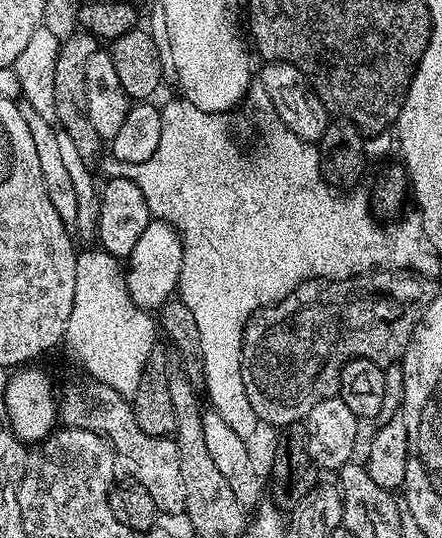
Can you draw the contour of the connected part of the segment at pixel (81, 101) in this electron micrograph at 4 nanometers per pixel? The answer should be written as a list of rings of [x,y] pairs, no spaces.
[[[77,29],[74,35],[61,39],[59,57],[55,63],[55,111],[60,130],[67,132],[75,141],[76,152],[88,165],[95,164],[97,154],[103,147],[99,133],[95,133],[95,125],[91,121],[91,113],[87,113],[87,61],[91,53],[99,49],[99,40],[91,33]]]

